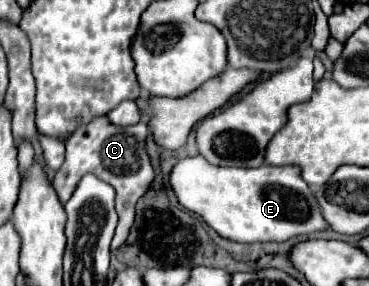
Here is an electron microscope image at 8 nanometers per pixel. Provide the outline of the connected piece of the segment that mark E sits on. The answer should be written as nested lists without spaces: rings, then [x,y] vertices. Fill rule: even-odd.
[[[194,156],[174,166],[170,184],[182,206],[202,216],[220,236],[234,242],[286,242],[294,236],[330,228],[298,166],[228,168],[212,166],[204,156]]]

